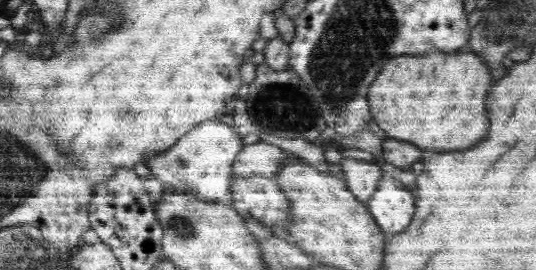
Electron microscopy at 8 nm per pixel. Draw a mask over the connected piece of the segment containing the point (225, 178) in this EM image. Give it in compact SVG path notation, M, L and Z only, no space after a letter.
M211 120L189 129L173 147L156 158L148 159L144 164L155 178L172 191L229 206L233 164L244 147L245 143L232 124Z

